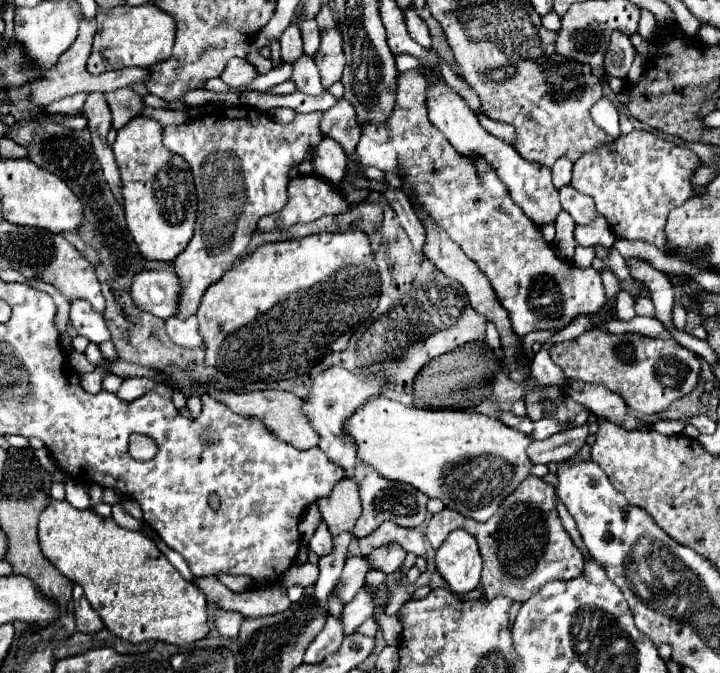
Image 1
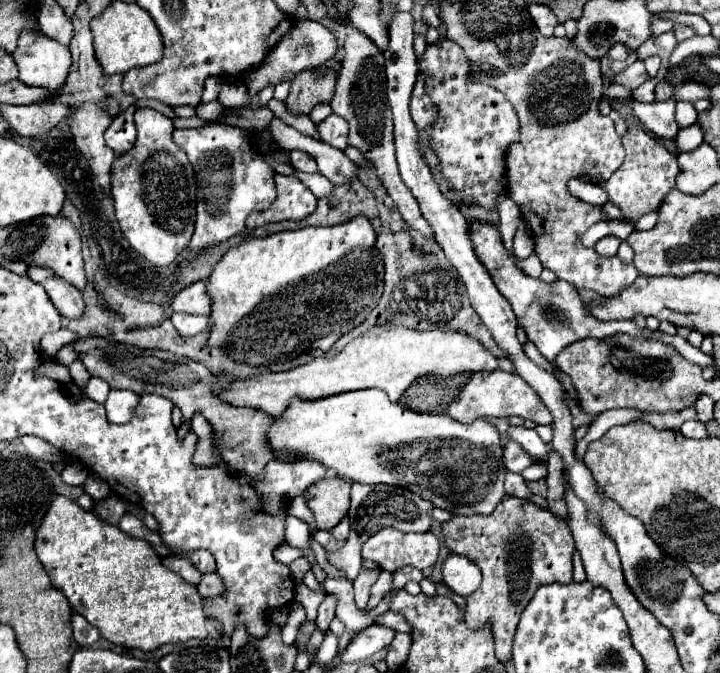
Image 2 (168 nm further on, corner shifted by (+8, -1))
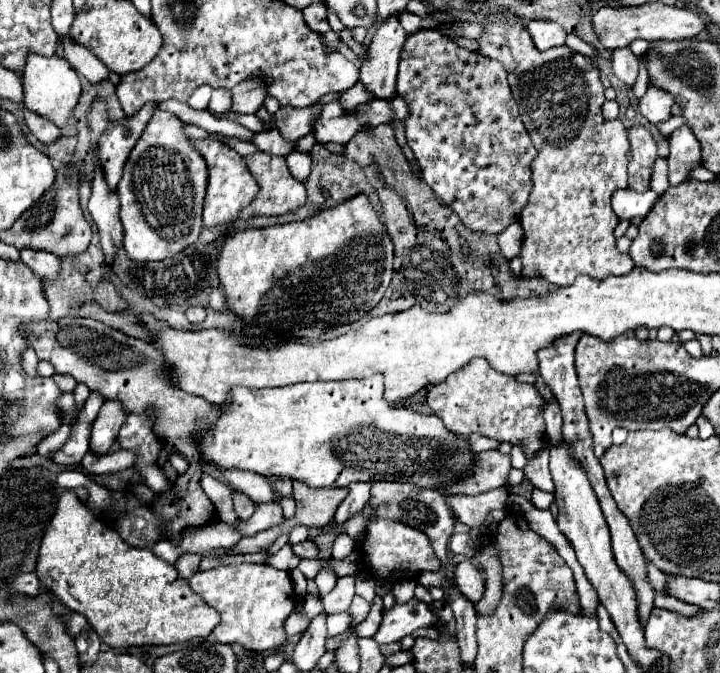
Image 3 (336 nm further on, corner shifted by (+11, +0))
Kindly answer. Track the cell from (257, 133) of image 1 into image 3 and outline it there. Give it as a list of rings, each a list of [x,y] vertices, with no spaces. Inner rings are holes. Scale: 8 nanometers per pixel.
[[[219,139],[193,141],[193,145],[197,145],[197,151],[203,153],[205,163],[209,165],[209,189],[207,189],[205,207],[203,207],[203,225],[207,227],[207,225],[217,225],[217,223],[237,219],[239,209],[249,205],[249,201],[253,201],[253,197],[259,191],[251,173],[245,169],[245,161],[241,159],[241,155],[237,151],[229,149]]]

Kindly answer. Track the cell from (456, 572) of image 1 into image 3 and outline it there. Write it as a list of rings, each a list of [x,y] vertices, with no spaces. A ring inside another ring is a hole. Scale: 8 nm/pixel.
[[[463,561],[455,569],[455,585],[459,591],[473,603],[479,603],[485,593],[485,579],[479,567],[475,567],[471,561]]]

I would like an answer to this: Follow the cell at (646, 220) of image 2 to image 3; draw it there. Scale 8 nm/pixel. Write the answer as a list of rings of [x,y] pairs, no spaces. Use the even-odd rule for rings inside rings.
[[[687,125],[675,129],[669,141],[669,183],[679,185],[689,179],[689,171],[701,161],[701,147],[697,145],[697,137],[693,137]]]

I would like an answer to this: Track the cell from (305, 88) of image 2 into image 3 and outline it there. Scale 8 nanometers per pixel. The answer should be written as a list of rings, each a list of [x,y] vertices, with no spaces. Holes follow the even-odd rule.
[[[311,105],[307,109],[289,109],[289,107],[281,107],[275,113],[275,129],[283,135],[285,141],[299,141],[301,137],[311,133],[311,125],[313,125],[313,117],[317,117],[317,113],[321,111],[319,105]]]

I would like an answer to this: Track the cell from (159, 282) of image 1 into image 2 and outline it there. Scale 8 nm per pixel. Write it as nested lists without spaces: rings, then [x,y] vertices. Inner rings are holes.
[[[194,282],[188,284],[186,288],[178,290],[176,294],[170,296],[170,308],[172,312],[182,312],[182,314],[210,314],[210,298],[204,290],[204,282]]]

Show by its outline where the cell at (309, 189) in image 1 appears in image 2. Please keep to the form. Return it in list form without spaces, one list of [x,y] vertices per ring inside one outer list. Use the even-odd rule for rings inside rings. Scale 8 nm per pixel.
[[[276,174],[276,188],[278,188],[276,202],[268,210],[248,216],[246,226],[250,230],[258,226],[266,226],[270,222],[302,220],[316,210],[316,202],[318,202],[316,196],[296,176]]]

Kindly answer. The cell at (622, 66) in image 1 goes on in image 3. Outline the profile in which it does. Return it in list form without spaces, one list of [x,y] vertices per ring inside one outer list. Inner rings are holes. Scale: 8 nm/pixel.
[[[627,47],[613,51],[613,73],[633,87],[639,75],[639,59]]]

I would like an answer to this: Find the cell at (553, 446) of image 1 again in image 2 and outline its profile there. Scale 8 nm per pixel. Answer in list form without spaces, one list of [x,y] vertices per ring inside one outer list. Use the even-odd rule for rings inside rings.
[[[506,442],[506,446],[504,446],[504,464],[510,472],[522,474],[522,470],[536,464],[536,460],[528,452],[524,452],[524,448],[520,444]]]

